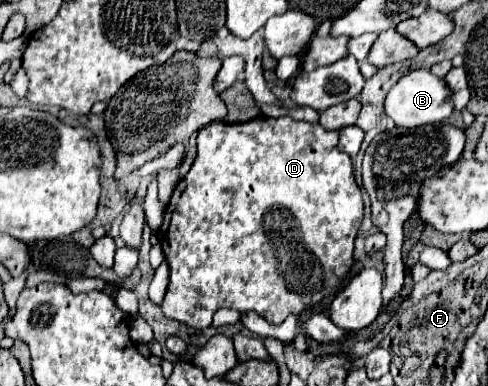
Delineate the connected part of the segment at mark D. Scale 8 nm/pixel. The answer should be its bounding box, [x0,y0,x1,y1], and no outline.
[157,116,363,330]

